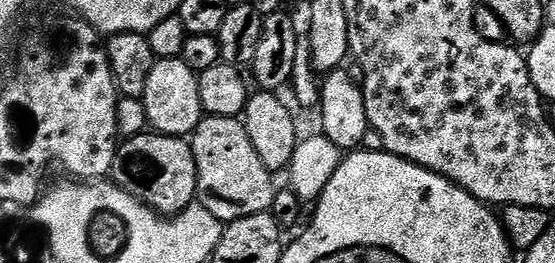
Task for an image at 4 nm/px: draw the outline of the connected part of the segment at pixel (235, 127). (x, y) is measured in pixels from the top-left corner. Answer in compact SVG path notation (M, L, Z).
M202 117L197 129L191 135L191 145L195 156L195 168L197 169L197 196L196 201L211 216L215 216L218 223L228 224L256 214L264 214L273 205L274 175L265 167L263 160L259 160L259 152L251 145L251 136L247 136L245 123L241 118L214 118Z

